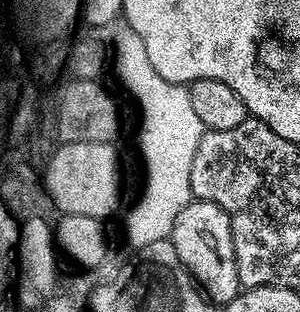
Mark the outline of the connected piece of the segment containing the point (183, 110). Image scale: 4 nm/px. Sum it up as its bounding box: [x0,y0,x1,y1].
[106,23,206,251]

